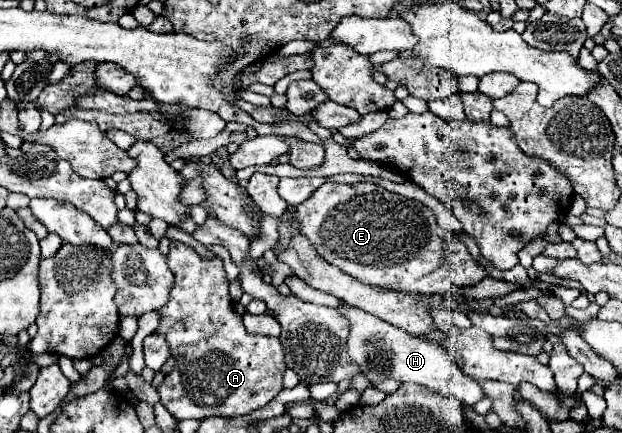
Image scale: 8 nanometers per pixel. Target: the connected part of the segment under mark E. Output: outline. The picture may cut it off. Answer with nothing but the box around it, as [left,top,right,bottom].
[297,183,487,295]

